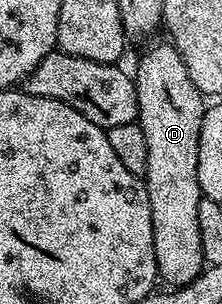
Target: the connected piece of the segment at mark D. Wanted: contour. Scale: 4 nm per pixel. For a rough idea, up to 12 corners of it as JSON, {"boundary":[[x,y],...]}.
{"boundary":[[169,43],[133,74],[158,276],[204,268],[203,93]]}

